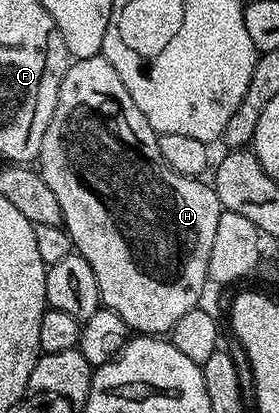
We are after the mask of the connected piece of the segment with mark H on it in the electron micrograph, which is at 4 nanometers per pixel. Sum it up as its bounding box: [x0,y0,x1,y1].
[38,54,222,336]

